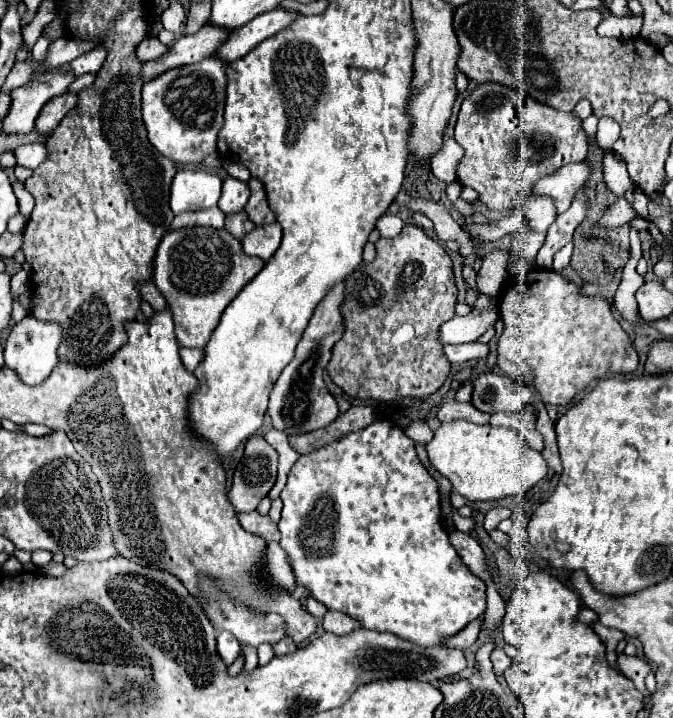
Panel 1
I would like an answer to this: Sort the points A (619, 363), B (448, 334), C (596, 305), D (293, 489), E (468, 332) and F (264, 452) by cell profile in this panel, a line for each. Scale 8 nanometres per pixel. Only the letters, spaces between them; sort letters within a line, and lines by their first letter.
A C
B E
D
F

